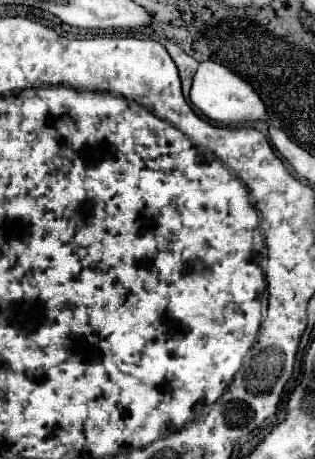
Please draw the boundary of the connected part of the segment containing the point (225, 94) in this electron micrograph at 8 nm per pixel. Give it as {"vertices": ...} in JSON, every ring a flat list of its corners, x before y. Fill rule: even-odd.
{"vertices":[[202,61,200,63,200,67,194,75,194,81,192,81,190,101,208,119,212,119,220,125,236,127,236,125,242,125,248,121,268,121,266,105,262,103,258,93,254,93,252,85,216,61]]}

